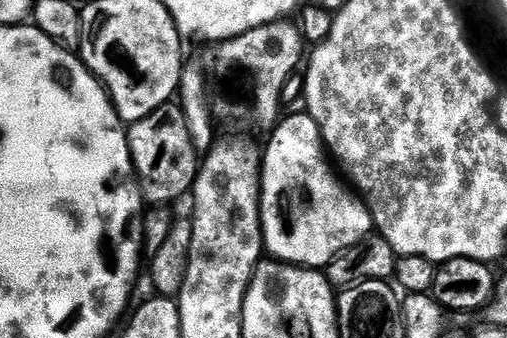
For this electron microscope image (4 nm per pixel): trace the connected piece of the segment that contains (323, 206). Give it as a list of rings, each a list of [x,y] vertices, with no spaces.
[[[311,115],[280,118],[268,139],[259,176],[259,220],[266,254],[297,267],[326,268],[337,253],[372,234],[369,209],[358,194],[348,190],[329,162],[321,129]]]

